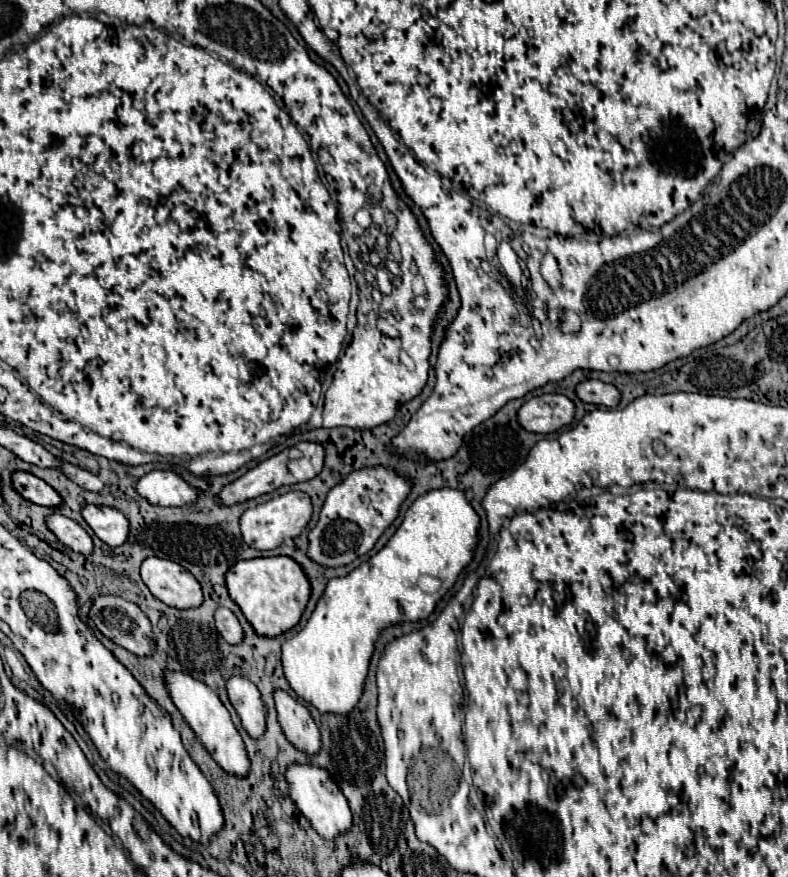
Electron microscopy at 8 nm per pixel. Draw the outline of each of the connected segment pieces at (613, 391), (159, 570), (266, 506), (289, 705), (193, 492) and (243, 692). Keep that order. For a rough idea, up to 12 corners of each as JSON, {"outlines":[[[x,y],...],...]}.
{"outlines":[[[586,380],[576,386],[580,400],[614,408],[620,390],[614,384]],[[146,558],[150,592],[174,608],[204,602],[196,576],[172,560]],[[286,492],[240,518],[246,544],[278,548],[312,518],[306,492]],[[274,692],[286,738],[308,756],[318,754],[320,730],[308,708],[288,692]],[[152,470],[136,482],[150,504],[186,506],[202,496],[174,470]],[[244,676],[226,684],[228,698],[252,738],[266,730],[266,704]]]}

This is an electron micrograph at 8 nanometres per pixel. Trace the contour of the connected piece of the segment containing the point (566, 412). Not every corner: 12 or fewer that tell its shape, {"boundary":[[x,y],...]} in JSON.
{"boundary":[[542,394],[518,410],[528,432],[550,434],[574,420],[574,402]]}

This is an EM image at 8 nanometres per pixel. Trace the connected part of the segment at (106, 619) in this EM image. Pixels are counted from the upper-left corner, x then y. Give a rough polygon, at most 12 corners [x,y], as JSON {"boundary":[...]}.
{"boundary":[[98,596],[98,630],[136,656],[152,656],[148,616],[118,596]]}

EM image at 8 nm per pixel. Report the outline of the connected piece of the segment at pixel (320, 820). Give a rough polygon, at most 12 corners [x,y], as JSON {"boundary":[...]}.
{"boundary":[[292,764],[290,796],[320,836],[352,828],[348,800],[324,768]]}

